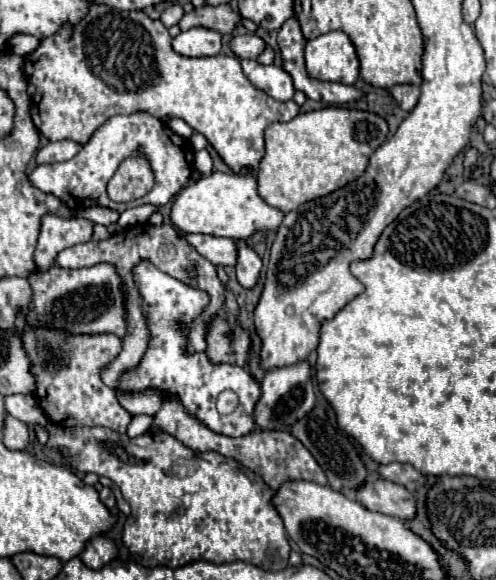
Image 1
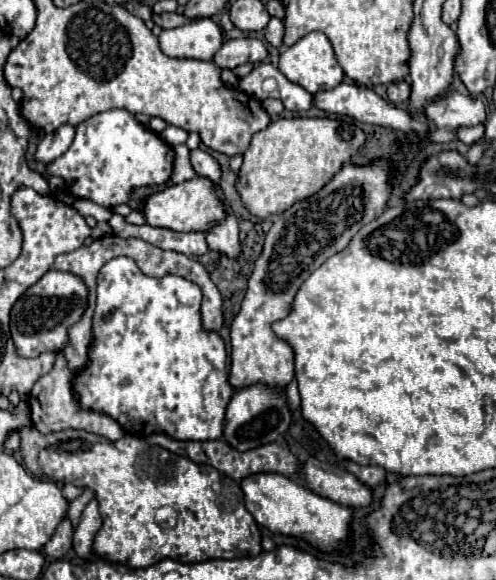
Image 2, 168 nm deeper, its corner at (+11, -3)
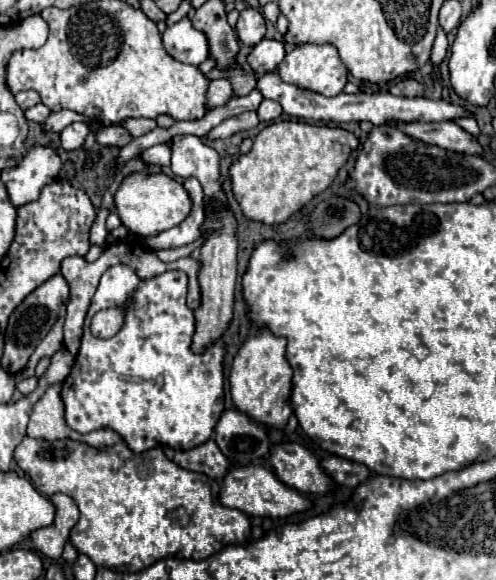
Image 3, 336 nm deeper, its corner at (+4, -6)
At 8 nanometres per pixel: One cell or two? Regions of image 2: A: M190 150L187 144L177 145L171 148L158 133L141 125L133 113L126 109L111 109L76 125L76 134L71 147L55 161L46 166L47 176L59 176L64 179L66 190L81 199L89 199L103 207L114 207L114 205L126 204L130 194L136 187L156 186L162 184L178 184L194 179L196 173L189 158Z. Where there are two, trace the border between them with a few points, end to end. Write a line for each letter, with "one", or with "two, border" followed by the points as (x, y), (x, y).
A: two, border (173, 148), (173, 162), (169, 182)

